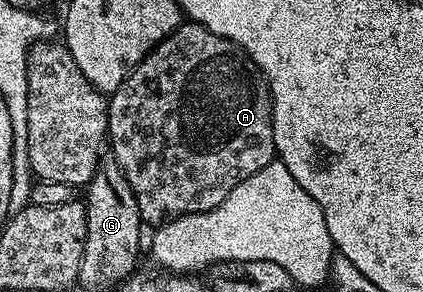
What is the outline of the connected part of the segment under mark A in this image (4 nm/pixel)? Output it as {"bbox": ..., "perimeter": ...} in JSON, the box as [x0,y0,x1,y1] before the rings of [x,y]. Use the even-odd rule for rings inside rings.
{"bbox":[107,23,277,227],"perimeter":[[[194,23],[180,24],[179,28],[173,30],[161,44],[156,45],[146,57],[142,58],[137,68],[121,83],[121,87],[117,87],[117,91],[110,94],[107,103],[107,135],[110,152],[121,167],[121,171],[125,171],[129,187],[133,187],[140,218],[156,227],[172,217],[209,212],[227,198],[229,191],[233,191],[233,187],[237,187],[239,181],[244,181],[249,175],[261,171],[261,167],[265,167],[277,157],[271,122],[271,91],[263,78],[263,72],[238,45],[234,45],[221,35],[213,35],[205,26]]]}

